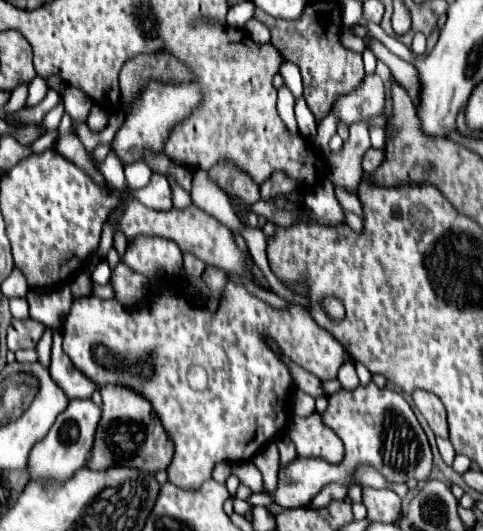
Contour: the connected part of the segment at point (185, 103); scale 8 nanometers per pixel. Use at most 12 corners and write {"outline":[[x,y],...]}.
{"outline":[[148,84],[112,146],[122,162],[162,152],[170,128],[202,96],[190,84]]}

